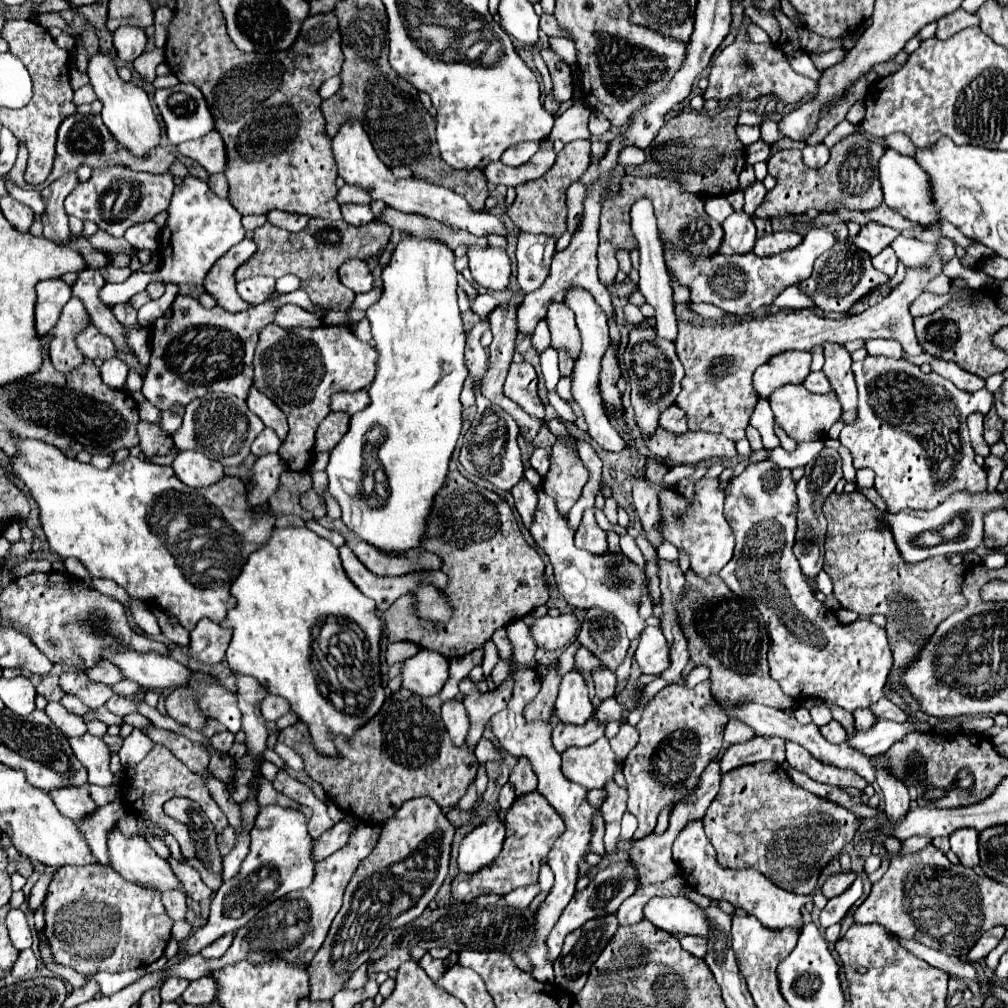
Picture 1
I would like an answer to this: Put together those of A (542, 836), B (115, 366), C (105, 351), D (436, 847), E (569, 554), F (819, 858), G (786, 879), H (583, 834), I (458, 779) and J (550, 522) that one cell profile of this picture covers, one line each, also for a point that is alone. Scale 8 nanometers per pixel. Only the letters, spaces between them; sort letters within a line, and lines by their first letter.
A
B
C
D
E J
F G
H
I

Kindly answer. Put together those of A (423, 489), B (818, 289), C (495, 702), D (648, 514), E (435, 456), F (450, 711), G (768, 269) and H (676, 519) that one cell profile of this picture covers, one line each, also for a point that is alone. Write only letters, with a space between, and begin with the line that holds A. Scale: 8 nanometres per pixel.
A E
B
C
D
F
G
H

